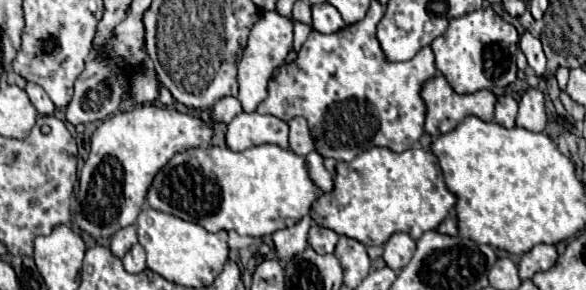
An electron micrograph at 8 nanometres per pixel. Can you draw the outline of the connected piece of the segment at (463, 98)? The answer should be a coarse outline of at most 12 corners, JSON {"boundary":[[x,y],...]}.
{"boundary":[[441,73],[421,89],[425,131],[453,131],[465,117],[493,119],[487,89],[459,95]]}

